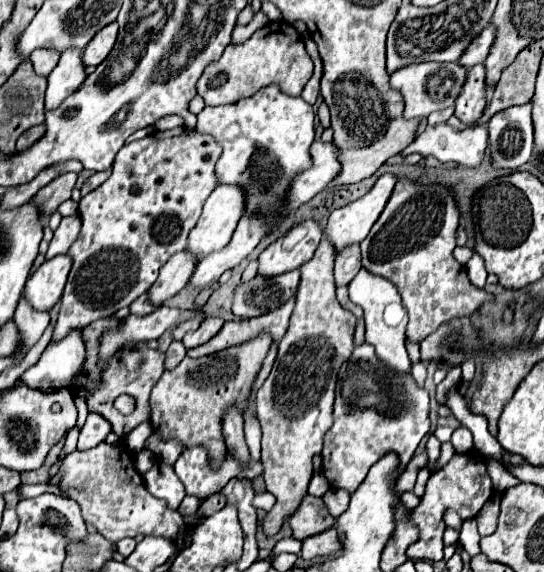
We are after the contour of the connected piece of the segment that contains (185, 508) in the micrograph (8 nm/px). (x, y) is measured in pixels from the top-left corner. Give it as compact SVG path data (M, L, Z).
M185 496L183 498L183 502L181 502L181 506L179 506L179 512L183 514L183 516L193 516L195 512L197 512L197 508L199 508L199 496Z

